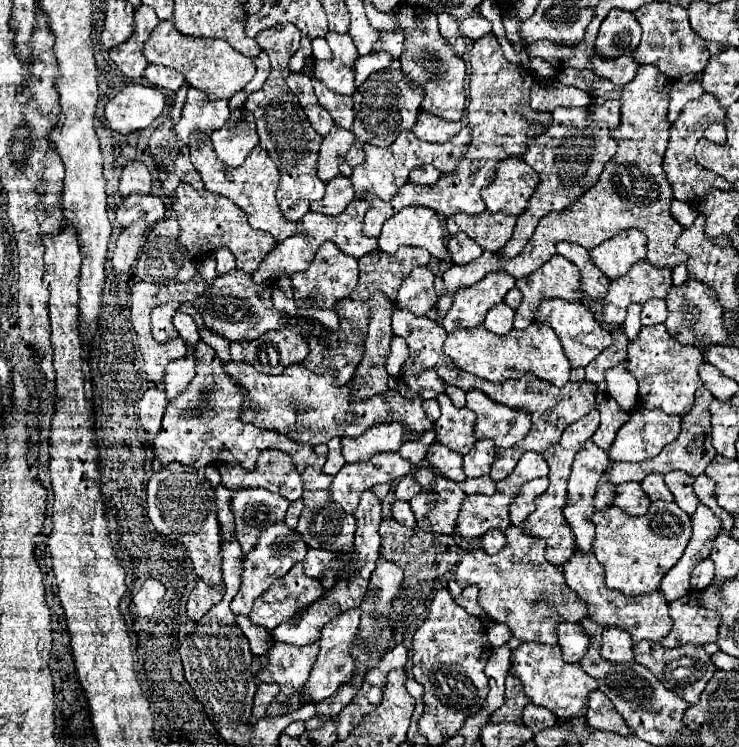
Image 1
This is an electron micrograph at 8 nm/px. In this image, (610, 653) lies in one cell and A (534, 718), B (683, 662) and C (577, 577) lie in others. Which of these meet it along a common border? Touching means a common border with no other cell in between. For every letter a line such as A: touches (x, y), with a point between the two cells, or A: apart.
A: apart
B: touches (633, 652)
C: touches (623, 631)

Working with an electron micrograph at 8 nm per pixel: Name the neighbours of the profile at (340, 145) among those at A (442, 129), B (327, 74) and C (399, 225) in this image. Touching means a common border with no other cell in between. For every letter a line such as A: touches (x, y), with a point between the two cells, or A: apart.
A: apart
B: apart
C: apart

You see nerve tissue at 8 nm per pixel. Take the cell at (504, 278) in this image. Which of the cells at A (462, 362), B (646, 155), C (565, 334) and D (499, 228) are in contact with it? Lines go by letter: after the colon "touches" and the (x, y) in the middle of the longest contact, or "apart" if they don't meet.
A: touches (464, 328)
B: touches (474, 284)
C: apart
D: apart

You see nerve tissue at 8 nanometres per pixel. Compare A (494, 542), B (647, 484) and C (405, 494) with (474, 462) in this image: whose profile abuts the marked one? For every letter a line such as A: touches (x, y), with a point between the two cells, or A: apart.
A: apart
B: apart
C: apart

